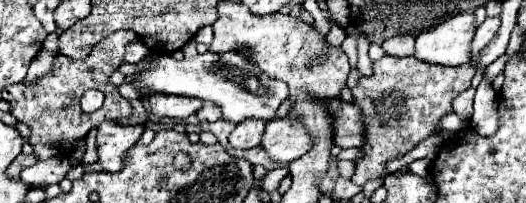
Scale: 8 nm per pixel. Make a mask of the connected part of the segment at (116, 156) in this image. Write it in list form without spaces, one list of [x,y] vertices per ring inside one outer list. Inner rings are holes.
[[[103,122],[97,126],[97,154],[99,166],[105,172],[117,172],[123,166],[123,154],[139,142],[143,126],[123,126],[117,122]]]

